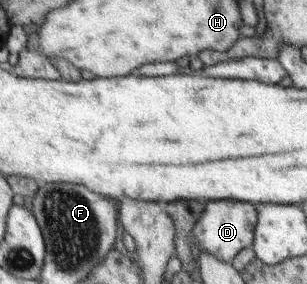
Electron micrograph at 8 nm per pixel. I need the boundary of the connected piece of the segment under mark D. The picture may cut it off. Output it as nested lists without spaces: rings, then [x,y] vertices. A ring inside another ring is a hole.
[[[209,201],[205,203],[205,209],[191,231],[191,238],[197,243],[200,251],[211,253],[211,256],[217,257],[219,261],[230,264],[231,259],[241,249],[253,244],[257,219],[257,205],[241,203],[241,201]]]

